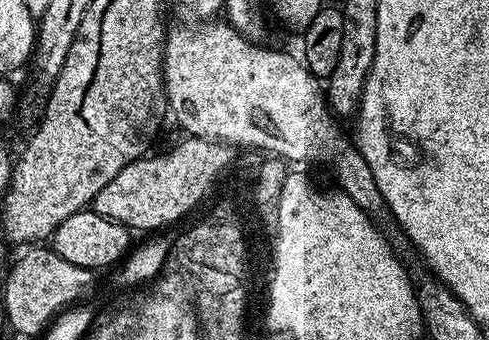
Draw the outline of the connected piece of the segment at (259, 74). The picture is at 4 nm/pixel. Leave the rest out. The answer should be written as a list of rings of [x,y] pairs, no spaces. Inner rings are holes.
[[[201,21],[196,25],[185,25],[189,27],[177,27],[168,32],[163,44],[163,86],[165,88],[165,98],[167,100],[168,110],[173,111],[173,115],[177,118],[179,126],[185,130],[184,134],[189,137],[199,139],[216,139],[219,143],[227,143],[241,147],[262,147],[265,153],[272,153],[274,156],[294,163],[322,163],[325,167],[330,167],[333,170],[333,175],[337,178],[336,186],[345,194],[351,197],[351,201],[355,201],[355,205],[359,205],[359,209],[363,209],[366,215],[374,221],[381,221],[381,218],[386,218],[387,208],[383,201],[383,193],[379,193],[379,185],[375,181],[375,177],[371,173],[371,169],[367,165],[367,161],[361,156],[357,150],[356,142],[352,138],[349,139],[341,132],[341,127],[338,120],[335,118],[332,111],[329,110],[326,92],[323,90],[322,84],[319,82],[316,75],[309,72],[309,68],[305,66],[300,58],[297,59],[293,55],[288,55],[285,51],[272,51],[271,48],[265,47],[260,42],[253,42],[245,39],[240,35],[232,24],[228,21]]]

